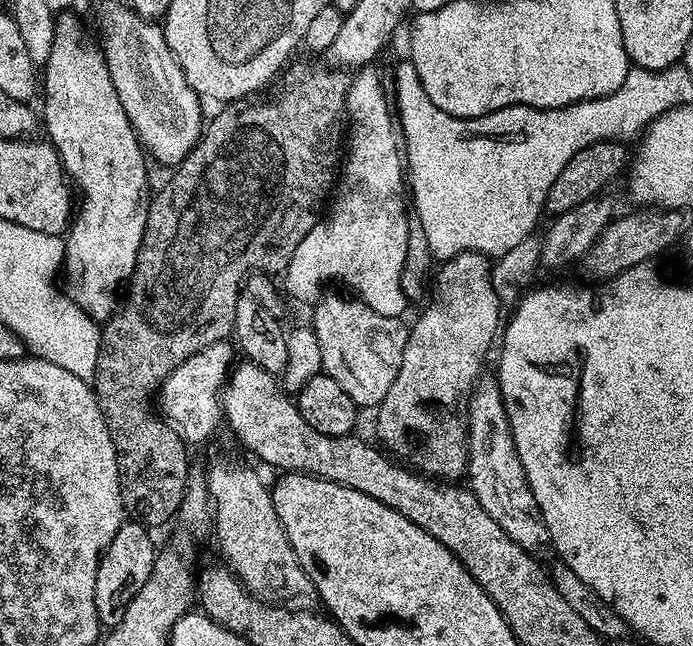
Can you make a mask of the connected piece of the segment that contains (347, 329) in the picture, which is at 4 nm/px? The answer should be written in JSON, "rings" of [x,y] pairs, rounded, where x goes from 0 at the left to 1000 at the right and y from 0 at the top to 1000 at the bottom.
{"rings":[[[463,457],[455,466],[450,483],[447,506],[455,511],[459,523],[459,536],[465,542],[465,576],[466,580],[482,585],[499,610],[521,633],[541,633],[557,616],[557,604],[569,598],[569,585],[574,585],[574,567],[580,567],[580,542],[586,542],[586,523],[589,508],[584,497],[576,489],[558,489],[545,486],[545,480],[534,480],[534,474],[518,461],[501,464],[496,458]]]}

